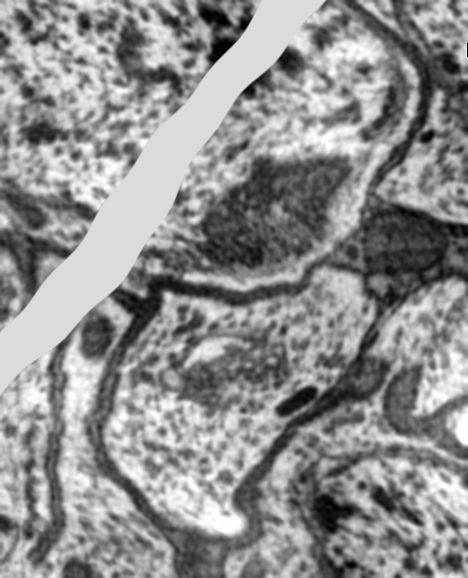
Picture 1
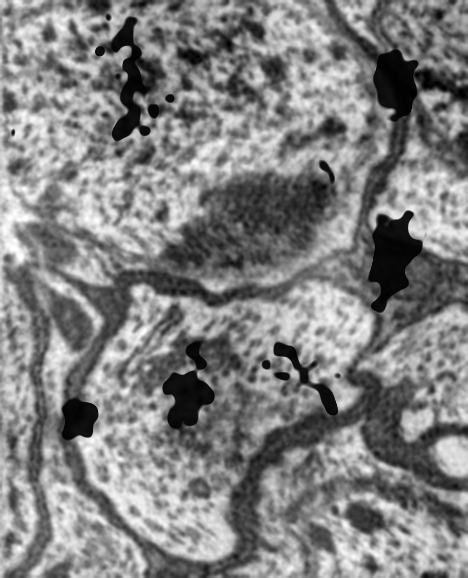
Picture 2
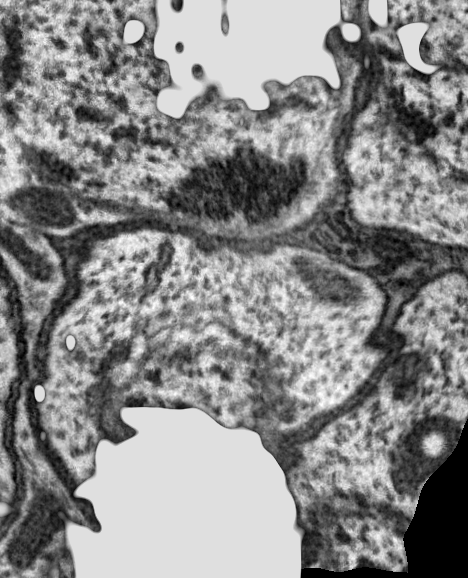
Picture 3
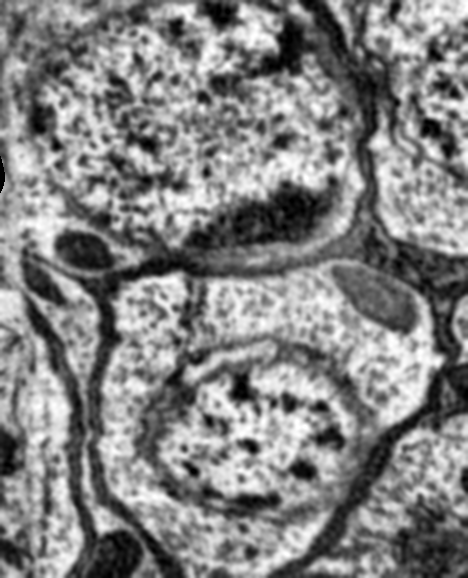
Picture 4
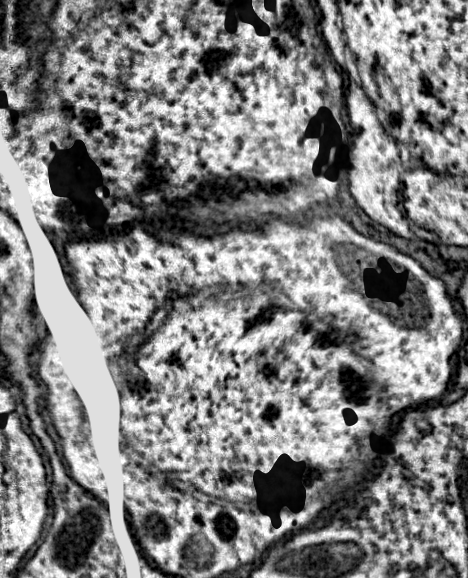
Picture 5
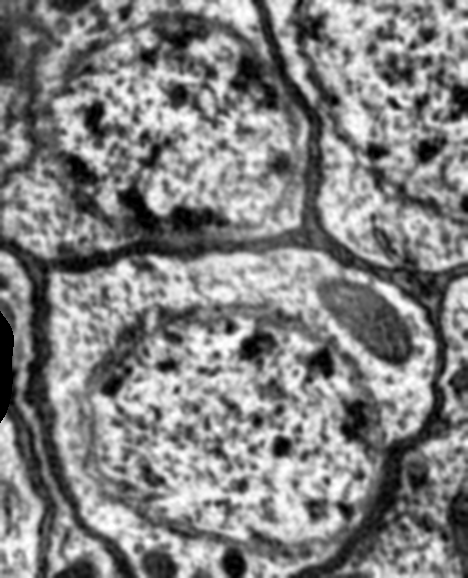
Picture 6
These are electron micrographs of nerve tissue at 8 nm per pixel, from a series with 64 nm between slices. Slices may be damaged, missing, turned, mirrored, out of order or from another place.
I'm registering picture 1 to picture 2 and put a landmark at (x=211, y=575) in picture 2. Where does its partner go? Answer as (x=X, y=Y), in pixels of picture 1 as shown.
(x=239, y=557)

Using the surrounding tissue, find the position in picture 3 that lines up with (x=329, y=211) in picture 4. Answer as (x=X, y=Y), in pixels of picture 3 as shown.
(x=292, y=192)

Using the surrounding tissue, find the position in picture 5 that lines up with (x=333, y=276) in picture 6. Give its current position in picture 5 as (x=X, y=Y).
(x=359, y=245)

